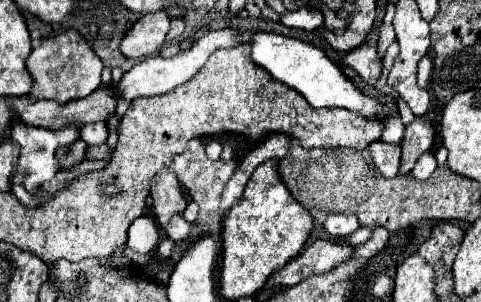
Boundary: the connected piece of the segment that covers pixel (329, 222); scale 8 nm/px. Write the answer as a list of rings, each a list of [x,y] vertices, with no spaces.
[[[329,214],[323,226],[331,236],[343,238],[343,236],[353,234],[359,228],[359,220],[353,214]]]

